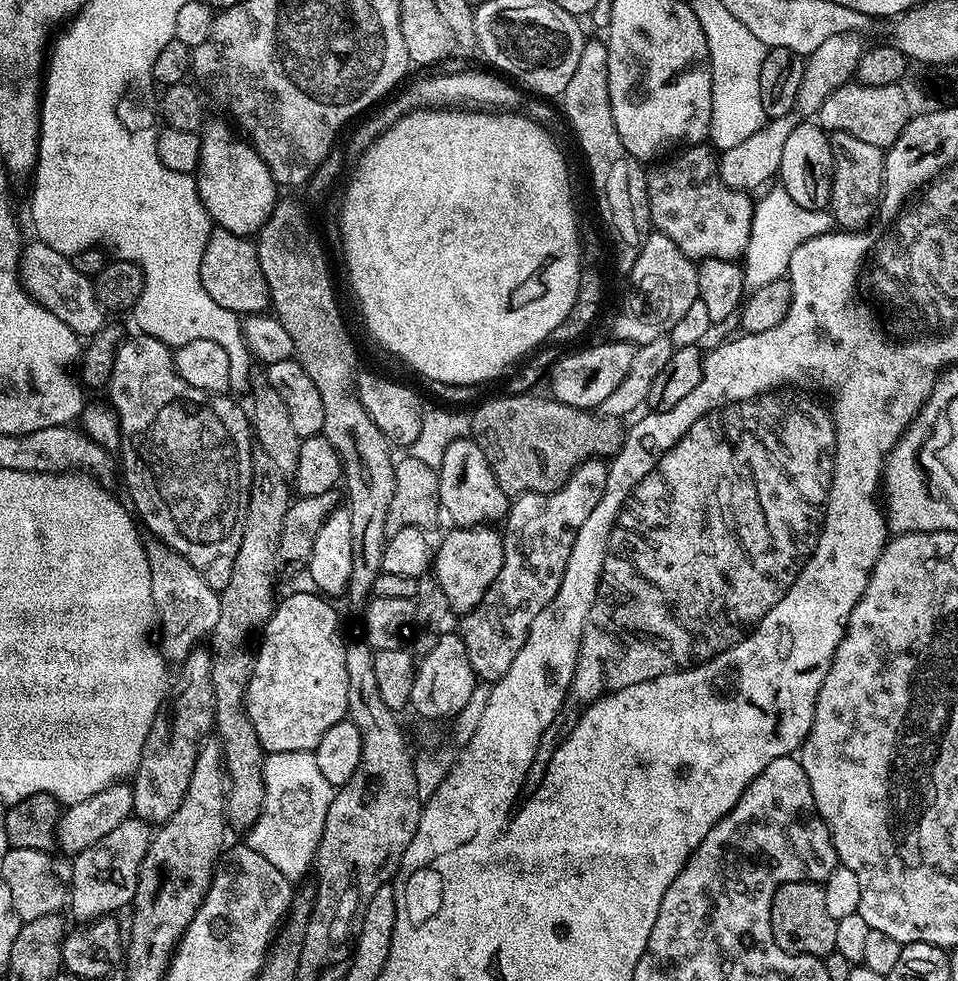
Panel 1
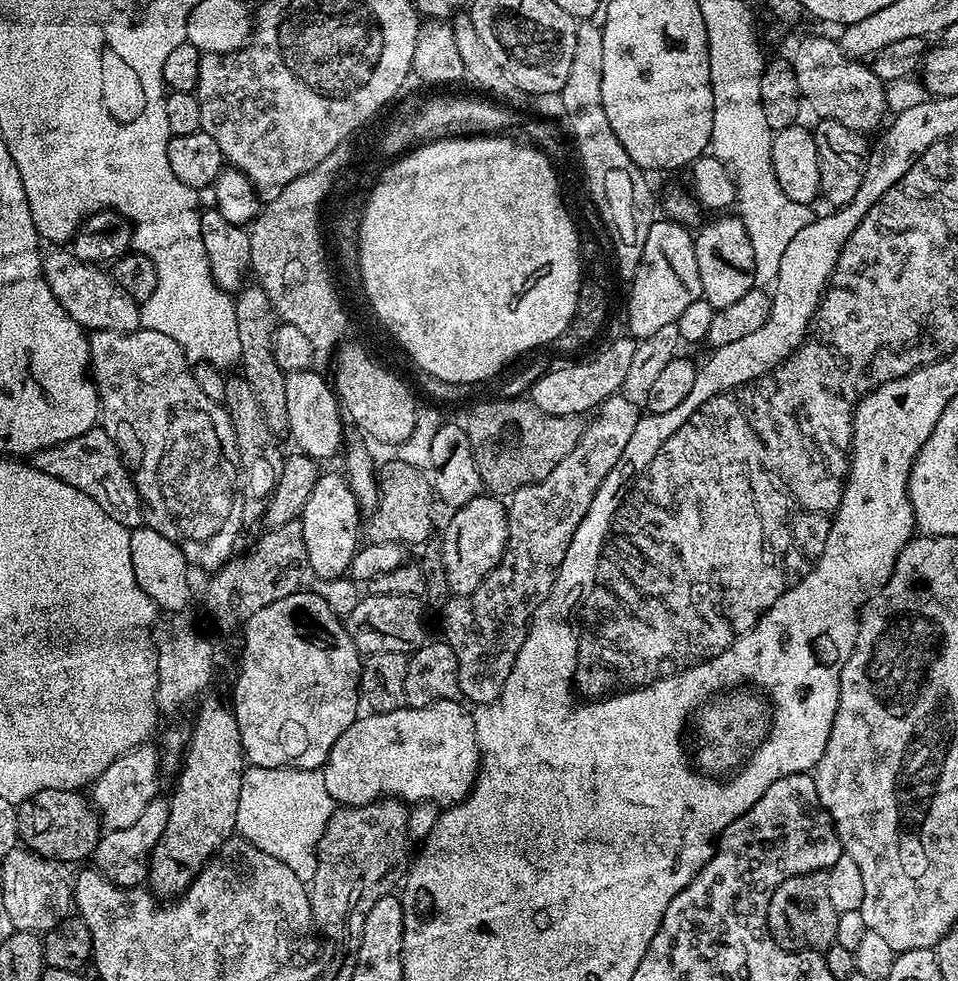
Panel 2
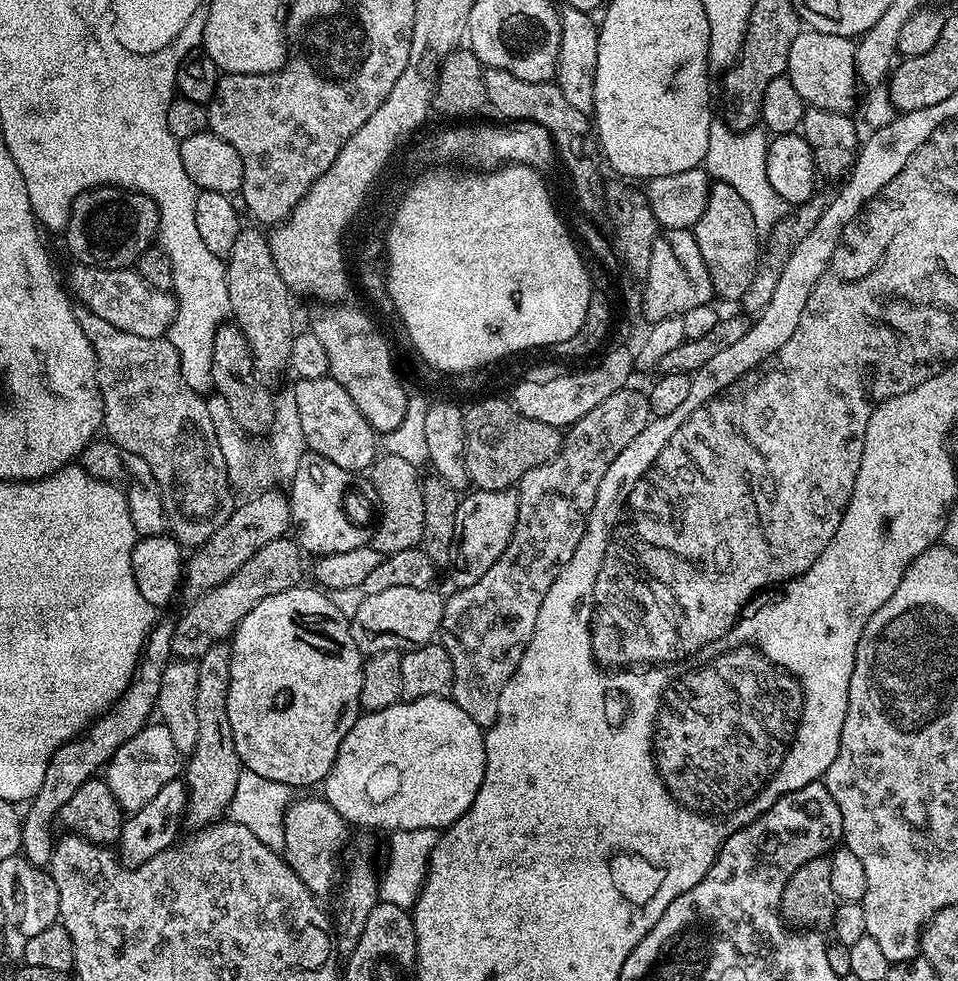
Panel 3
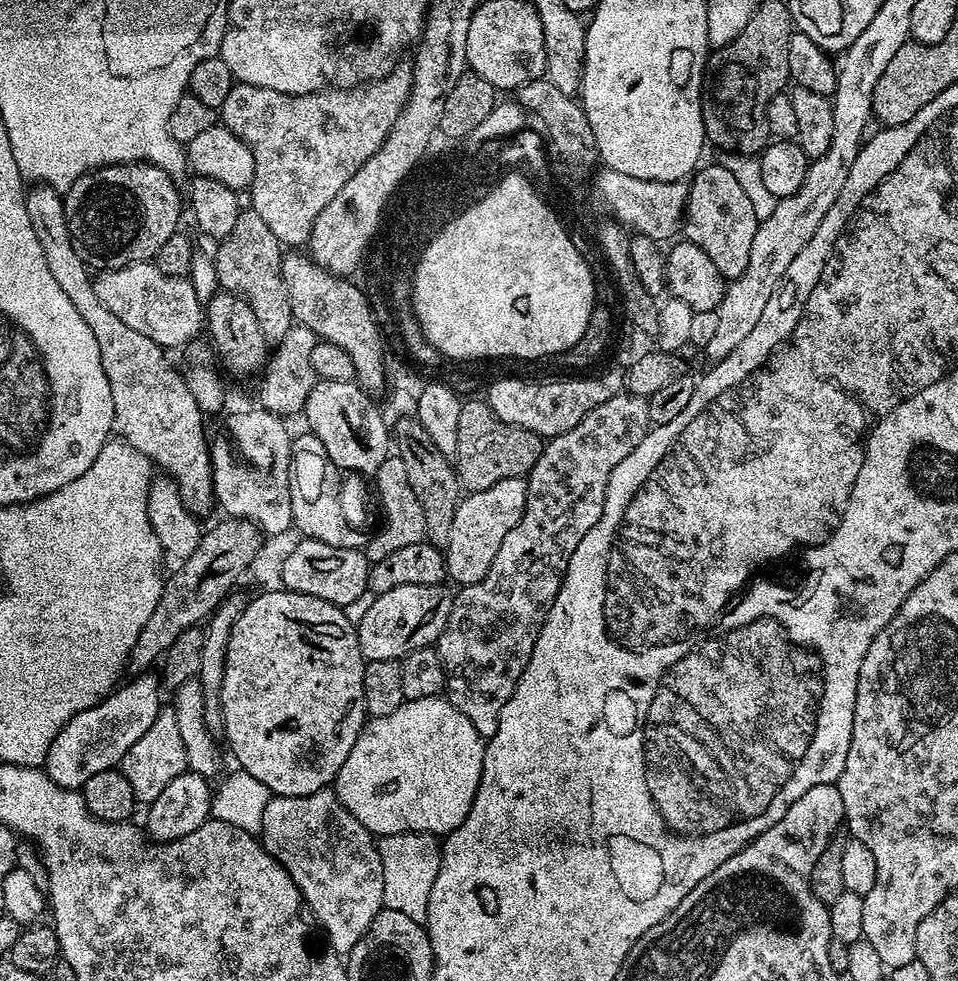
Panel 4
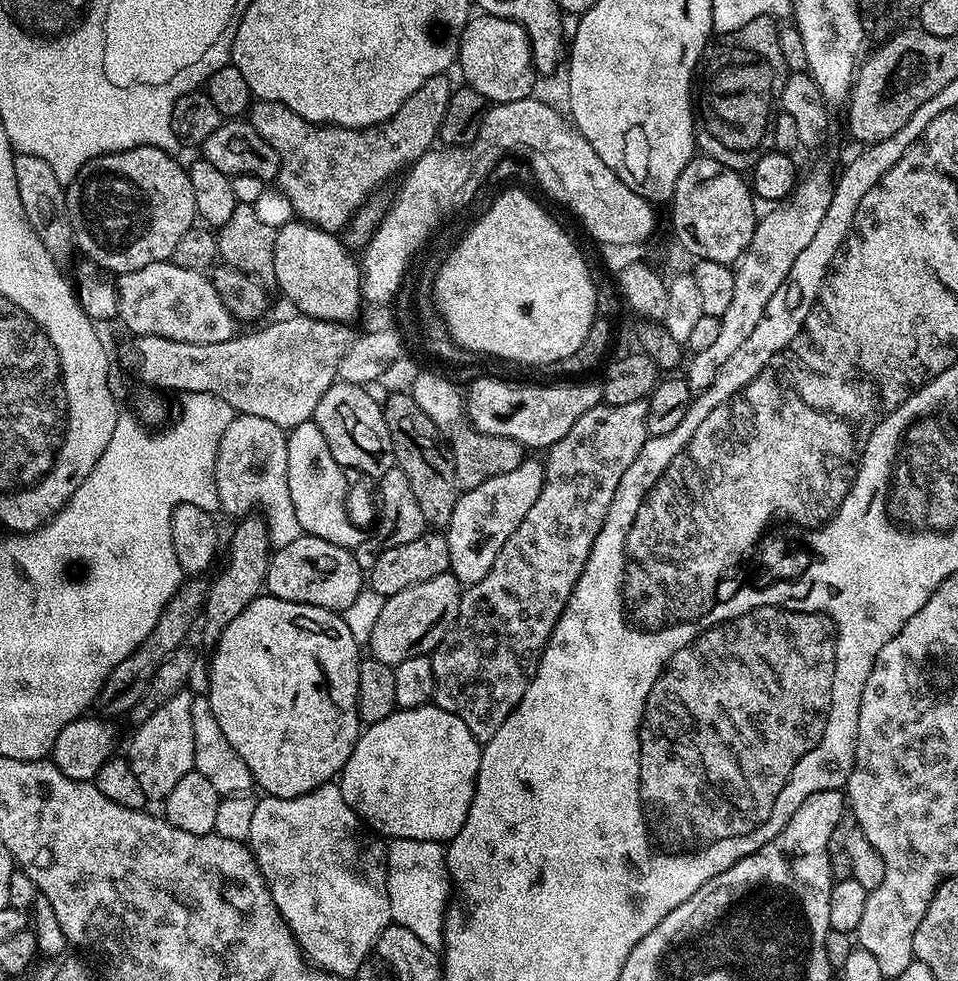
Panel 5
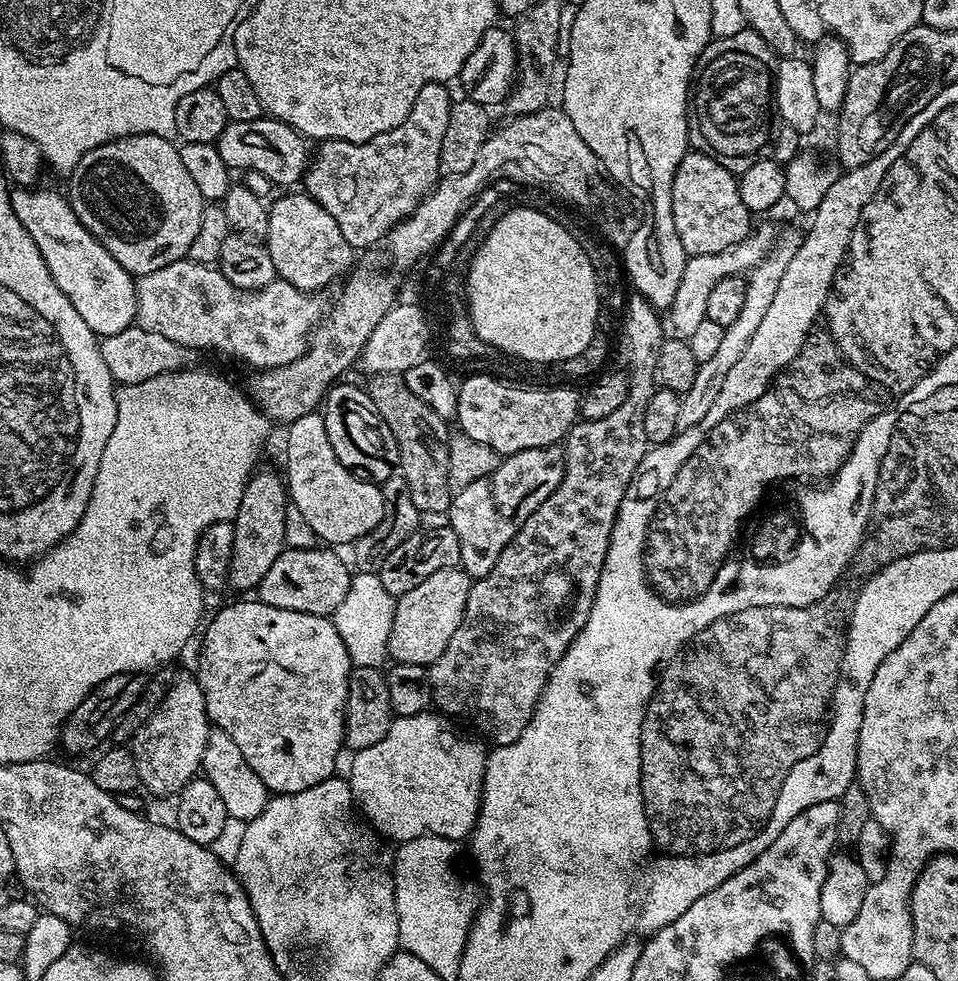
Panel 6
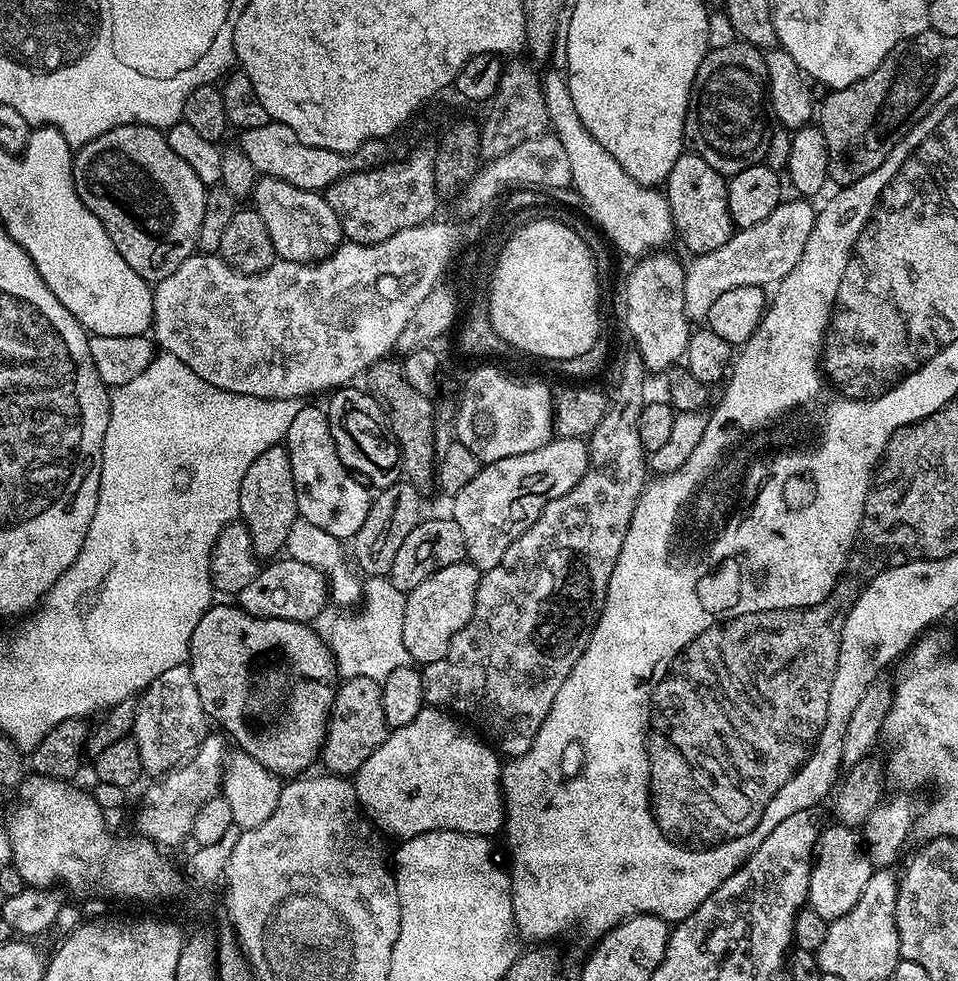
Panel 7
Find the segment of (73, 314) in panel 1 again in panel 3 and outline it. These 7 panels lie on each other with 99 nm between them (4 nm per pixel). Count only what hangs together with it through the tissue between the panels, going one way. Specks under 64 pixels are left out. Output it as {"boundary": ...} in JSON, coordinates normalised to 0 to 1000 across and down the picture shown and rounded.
{"boundary":[[[82,267],[76,268],[74,271],[76,273],[71,277],[71,285],[69,281],[69,290],[74,301],[87,313],[102,320],[102,324],[115,328],[115,332],[119,332],[123,336],[132,336],[132,340],[144,340],[144,345],[168,345],[174,339],[175,333],[184,322],[184,303],[178,297],[165,296],[160,290],[147,283],[138,273],[99,273]]]}

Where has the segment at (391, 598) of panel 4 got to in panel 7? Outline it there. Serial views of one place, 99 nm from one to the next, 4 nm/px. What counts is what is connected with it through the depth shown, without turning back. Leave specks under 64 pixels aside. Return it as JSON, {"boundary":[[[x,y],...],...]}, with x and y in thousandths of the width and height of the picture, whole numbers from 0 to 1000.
{"boundary":[[[487,573],[466,577],[466,581],[457,581],[457,585],[449,585],[449,589],[441,593],[441,597],[423,607],[420,650],[424,654],[427,670],[435,678],[457,675],[457,671],[466,667],[474,646],[478,646],[478,642],[482,642],[482,638],[491,634],[495,626],[495,614],[502,586],[500,579]]]}

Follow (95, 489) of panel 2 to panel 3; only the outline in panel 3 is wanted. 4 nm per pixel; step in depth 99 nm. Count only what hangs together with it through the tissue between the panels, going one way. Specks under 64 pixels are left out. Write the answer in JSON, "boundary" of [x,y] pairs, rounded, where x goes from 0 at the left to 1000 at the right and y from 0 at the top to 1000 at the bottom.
{"boundary":[[[101,446],[89,455],[81,469],[95,485],[101,485],[104,489],[120,491],[125,495],[134,493],[132,505],[136,528],[146,546],[169,546],[176,541],[175,525],[169,516],[169,504],[165,495],[165,487],[161,487],[157,475],[148,467],[136,463],[130,457],[124,457],[117,449]]]}

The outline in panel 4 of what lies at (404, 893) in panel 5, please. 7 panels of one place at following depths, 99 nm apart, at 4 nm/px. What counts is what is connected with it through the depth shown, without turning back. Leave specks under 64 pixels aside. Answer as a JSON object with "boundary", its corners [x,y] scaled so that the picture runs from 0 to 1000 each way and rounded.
{"boundary":[[[421,848],[398,852],[395,856],[399,875],[399,911],[401,925],[416,928],[424,936],[443,942],[447,937],[449,907],[457,895],[460,857],[449,848]]]}

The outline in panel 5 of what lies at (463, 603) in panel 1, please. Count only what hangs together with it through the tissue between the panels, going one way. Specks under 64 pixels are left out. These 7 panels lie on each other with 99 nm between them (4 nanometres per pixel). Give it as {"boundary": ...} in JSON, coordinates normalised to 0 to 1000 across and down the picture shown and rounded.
{"boundary":[[[548,467],[537,479],[531,479],[528,483],[520,483],[520,487],[511,487],[503,491],[503,495],[481,501],[476,508],[474,524],[470,528],[466,545],[470,557],[470,582],[472,586],[480,590],[481,596],[487,597],[495,593],[503,593],[507,585],[511,585],[511,577],[516,577],[516,569],[520,569],[520,561],[528,557],[528,548],[541,540],[541,532],[549,528],[553,516],[557,516],[562,504],[566,504],[566,491],[568,490],[568,475],[562,468]]]}

